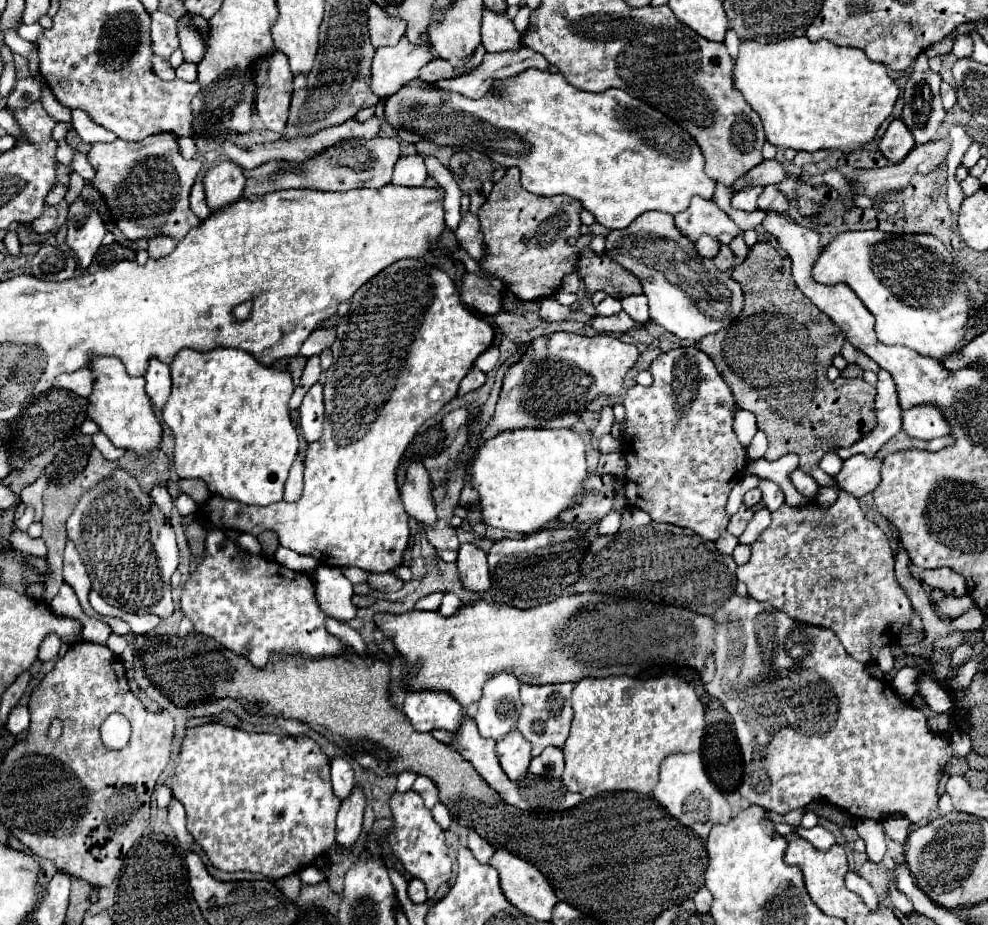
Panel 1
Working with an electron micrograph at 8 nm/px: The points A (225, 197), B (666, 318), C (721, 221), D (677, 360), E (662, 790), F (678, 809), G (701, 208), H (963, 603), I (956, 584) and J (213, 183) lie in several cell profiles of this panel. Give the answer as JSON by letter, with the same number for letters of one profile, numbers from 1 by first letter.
{"A":1,"B":2,"C":3,"D":4,"E":5,"F":5,"G":3,"H":6,"I":7,"J":1}

